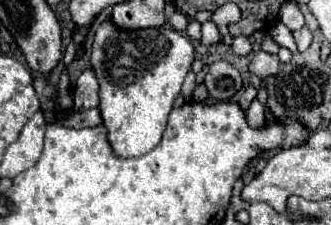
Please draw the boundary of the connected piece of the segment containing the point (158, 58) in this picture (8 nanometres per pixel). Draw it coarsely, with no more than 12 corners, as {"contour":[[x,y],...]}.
{"contour":[[164,26],[96,28],[90,60],[114,154],[162,140],[194,60]]}

